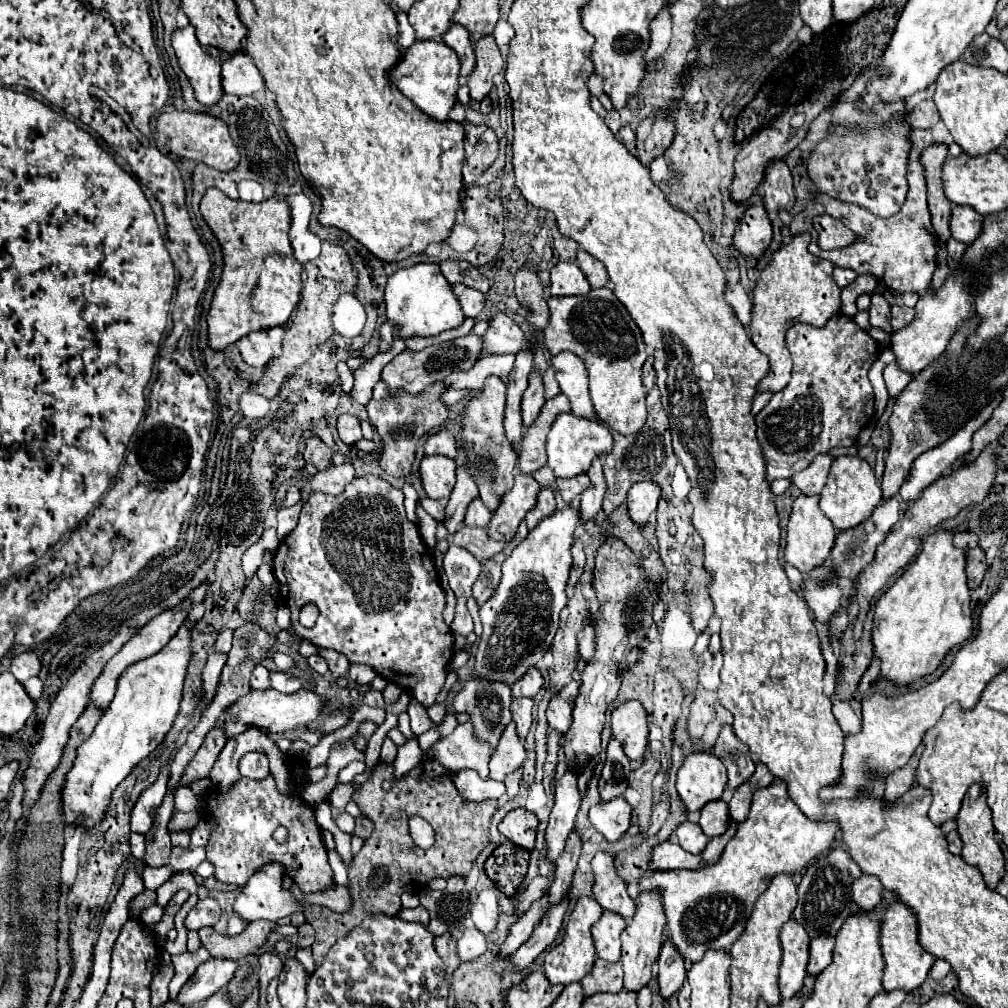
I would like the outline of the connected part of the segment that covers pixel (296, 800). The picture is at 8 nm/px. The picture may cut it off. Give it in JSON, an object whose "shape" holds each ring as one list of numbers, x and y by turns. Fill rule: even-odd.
{"shape":[[242,777,230,791,212,789,204,797,204,817,214,819,216,827,206,845,208,861,216,867,216,877,222,883,244,885,252,871,268,861,278,861,286,867,286,873,306,893,318,893,334,885,332,869,322,843,320,827,314,817,314,807,304,803,298,793,280,795,272,777,252,781],[278,825,288,827,286,843,276,843,272,833]]}

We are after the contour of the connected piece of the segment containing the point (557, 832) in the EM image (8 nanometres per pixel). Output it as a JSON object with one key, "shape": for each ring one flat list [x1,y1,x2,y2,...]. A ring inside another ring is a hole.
{"shape":[[566,771,562,779,556,783,556,803,550,813,550,821,546,827,546,855,552,863,562,855,564,843,574,829,574,819,580,809,580,793,576,787,576,773]]}

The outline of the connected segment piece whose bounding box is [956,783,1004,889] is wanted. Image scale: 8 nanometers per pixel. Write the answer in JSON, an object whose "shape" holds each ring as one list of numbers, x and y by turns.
{"shape":[[978,783,972,785,972,787,968,789,968,793,964,795,962,809,960,809,958,817,956,817,958,833,960,833,962,841,964,841,962,857,964,857,966,863,974,865,974,867,982,873,986,885,988,885,990,889,994,889,996,883,998,883,998,881,1002,879,1002,875,1004,875,1004,855,1002,855,1002,849,1000,849,998,841,996,841,996,829,994,829,994,825,992,825,992,817,990,817,990,815,992,815,992,813,990,813,990,807,986,805,986,797,984,797,982,785,978,785]]}

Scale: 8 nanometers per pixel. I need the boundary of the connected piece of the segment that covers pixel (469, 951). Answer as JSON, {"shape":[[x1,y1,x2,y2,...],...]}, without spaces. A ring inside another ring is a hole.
{"shape":[[466,929,464,935,458,939,456,947,460,961,472,961,486,951,486,937,478,929]]}

